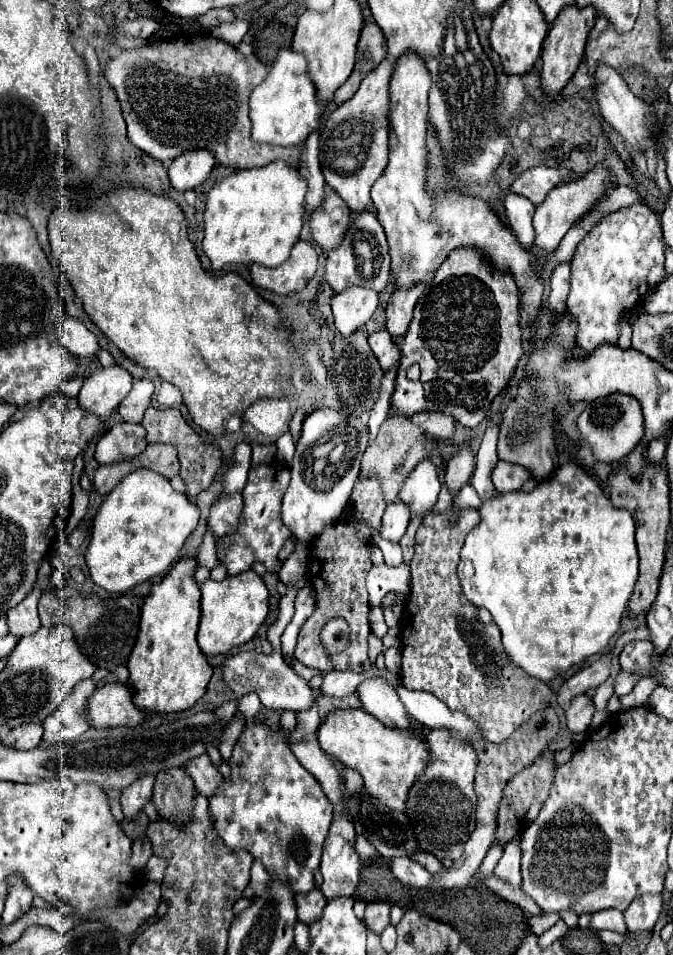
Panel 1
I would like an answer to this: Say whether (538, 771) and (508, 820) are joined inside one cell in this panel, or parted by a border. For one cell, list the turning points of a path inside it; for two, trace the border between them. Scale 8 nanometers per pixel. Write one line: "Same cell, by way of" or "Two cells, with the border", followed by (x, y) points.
Same cell, by way of (530, 782), (520, 807), (510, 814)

